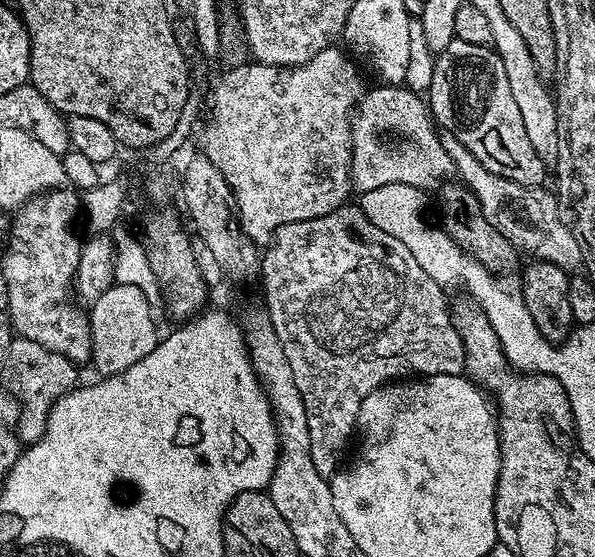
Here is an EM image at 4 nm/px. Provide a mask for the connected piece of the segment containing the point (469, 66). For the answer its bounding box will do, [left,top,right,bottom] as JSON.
[429,39,545,186]

